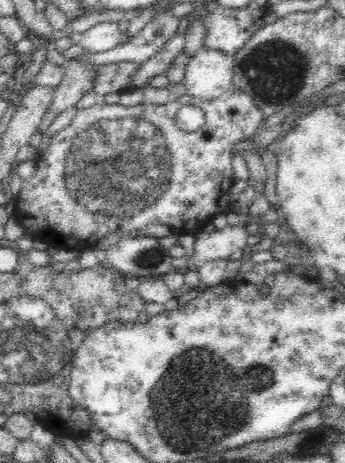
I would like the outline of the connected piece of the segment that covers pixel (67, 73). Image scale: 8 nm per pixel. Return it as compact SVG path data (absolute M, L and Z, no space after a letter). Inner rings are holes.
M26 28L26 36L34 42L44 45L46 56L50 63L63 66L63 79L55 88L55 93L52 102L49 105L48 111L44 114L37 131L41 134L46 133L53 121L68 108L76 106L76 103L86 92L92 90L92 80L94 80L94 70L96 65L92 63L80 63L76 59L66 59L59 53L52 39L37 34Z

